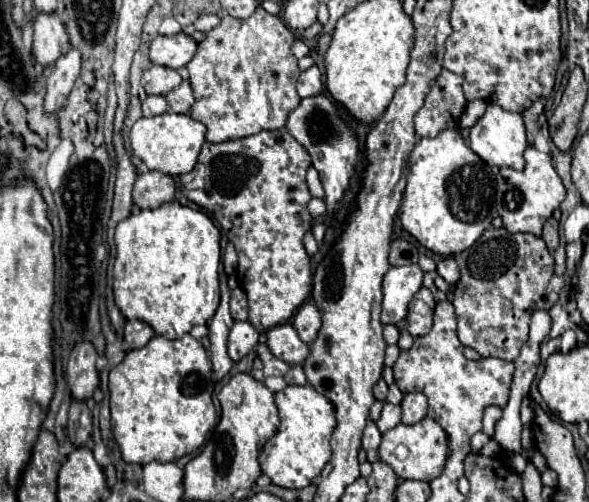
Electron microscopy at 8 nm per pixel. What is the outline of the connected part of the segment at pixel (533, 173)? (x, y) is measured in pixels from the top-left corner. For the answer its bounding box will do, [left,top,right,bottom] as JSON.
[496,145,566,237]

